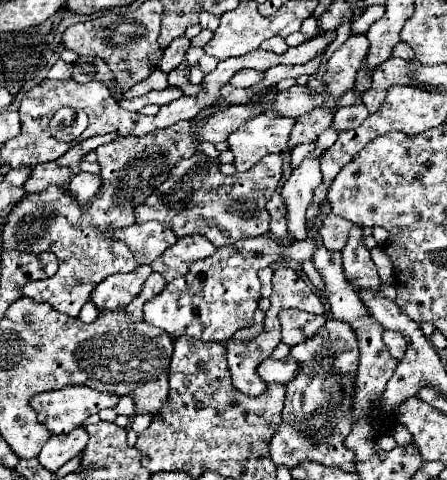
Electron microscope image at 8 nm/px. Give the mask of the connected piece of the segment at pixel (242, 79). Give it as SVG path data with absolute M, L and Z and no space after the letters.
M240 69L230 79L230 85L232 87L250 87L250 85L258 83L258 79L262 79L262 73L254 71L254 69Z

